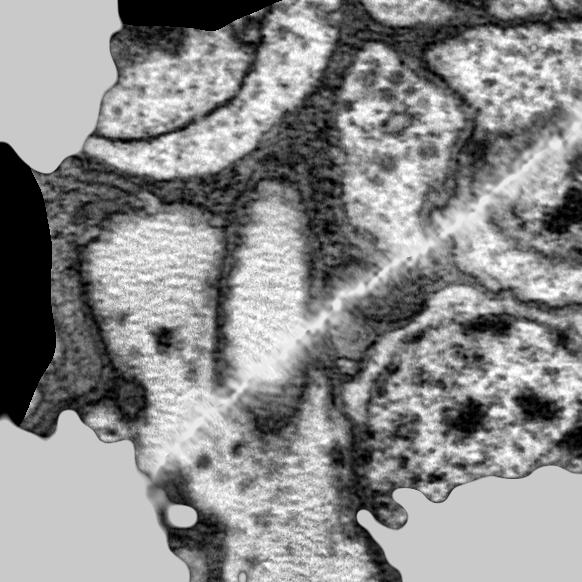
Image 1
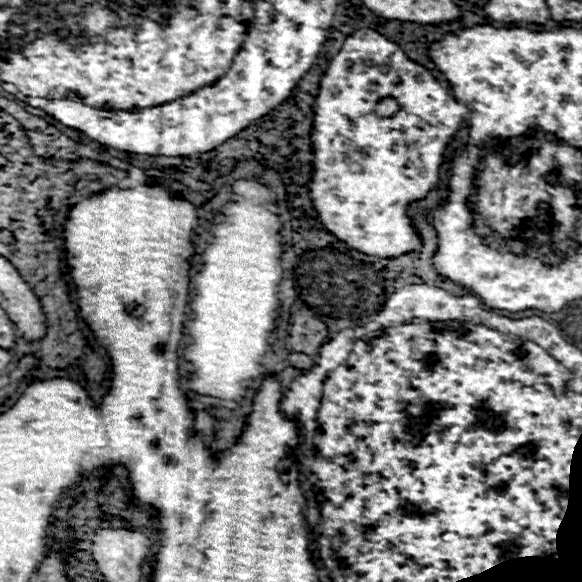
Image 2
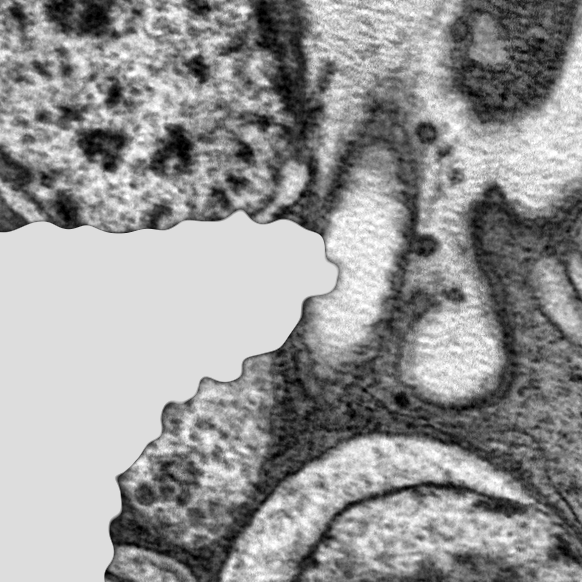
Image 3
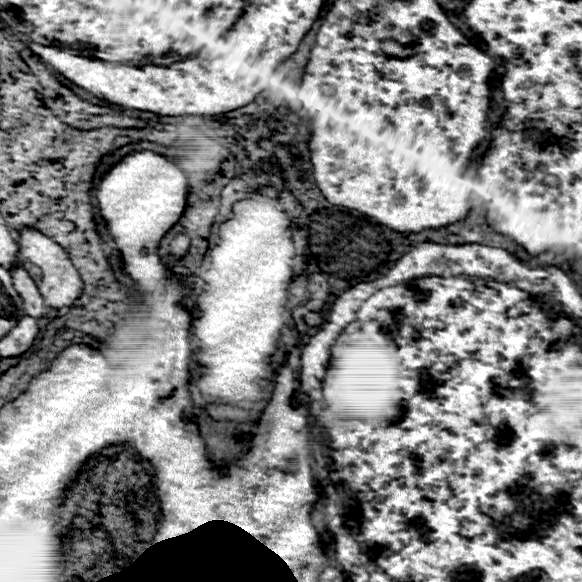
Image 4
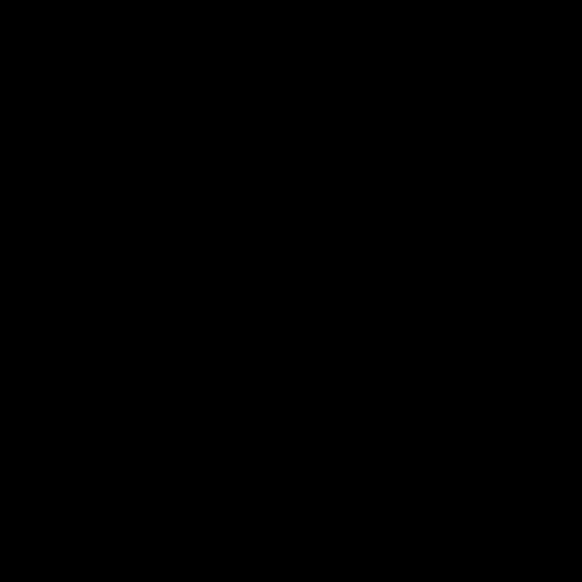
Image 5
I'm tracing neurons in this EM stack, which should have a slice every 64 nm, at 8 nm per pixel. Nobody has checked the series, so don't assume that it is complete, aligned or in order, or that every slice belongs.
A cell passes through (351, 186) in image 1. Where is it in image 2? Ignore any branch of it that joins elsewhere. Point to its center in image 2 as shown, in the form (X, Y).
(369, 169)

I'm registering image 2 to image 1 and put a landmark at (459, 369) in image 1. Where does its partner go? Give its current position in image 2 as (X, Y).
(415, 372)

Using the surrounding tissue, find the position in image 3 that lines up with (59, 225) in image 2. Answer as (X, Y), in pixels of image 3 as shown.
(516, 377)

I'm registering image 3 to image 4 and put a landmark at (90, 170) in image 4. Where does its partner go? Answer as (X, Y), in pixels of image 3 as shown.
(505, 384)

